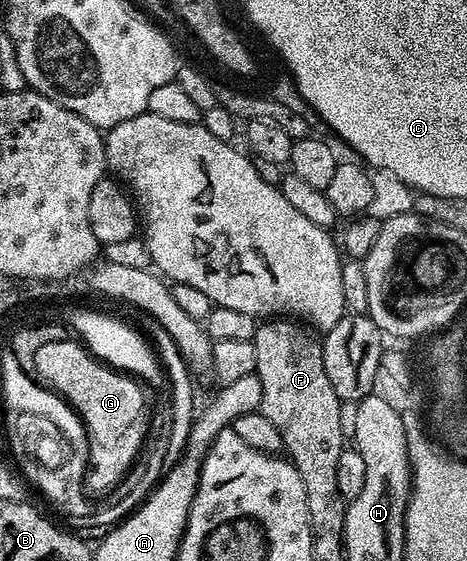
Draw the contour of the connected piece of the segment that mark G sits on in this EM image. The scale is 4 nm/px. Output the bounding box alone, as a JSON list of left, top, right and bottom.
[35,339,146,498]

